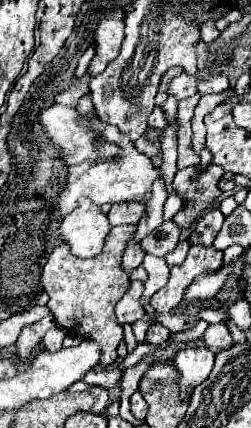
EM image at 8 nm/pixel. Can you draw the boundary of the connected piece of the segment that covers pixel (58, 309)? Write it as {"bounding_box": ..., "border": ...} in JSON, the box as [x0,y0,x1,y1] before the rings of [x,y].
{"bounding_box":[41,225,135,367],"border":[[[121,225],[113,227],[107,235],[107,245],[103,245],[103,253],[91,259],[79,259],[69,253],[67,243],[61,243],[49,255],[41,285],[49,293],[49,311],[55,319],[55,325],[71,335],[77,335],[87,341],[95,341],[101,347],[101,361],[99,365],[105,367],[117,357],[117,347],[121,341],[121,325],[115,321],[115,305],[121,301],[123,293],[129,289],[129,277],[121,267],[121,253],[125,243],[129,241],[135,225]]]}

